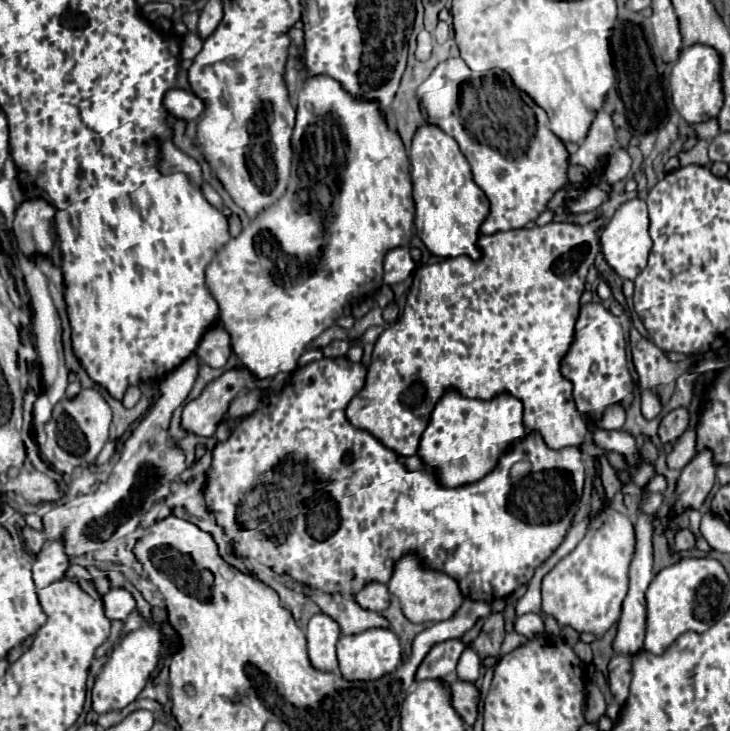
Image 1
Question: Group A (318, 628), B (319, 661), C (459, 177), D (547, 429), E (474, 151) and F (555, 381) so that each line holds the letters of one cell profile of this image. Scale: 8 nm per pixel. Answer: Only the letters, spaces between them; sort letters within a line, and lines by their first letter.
A B
C
D F
E

